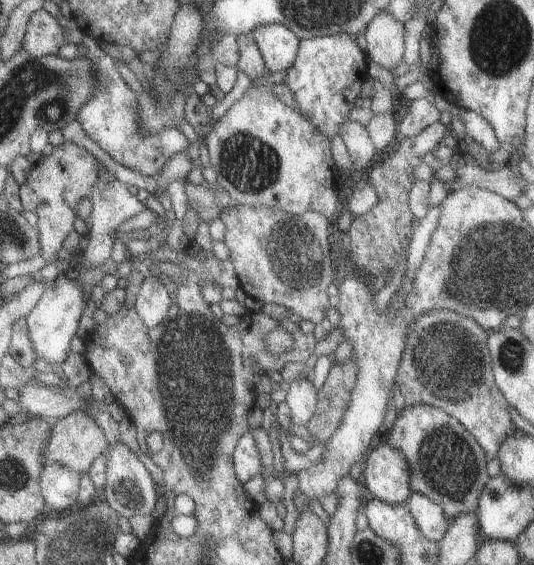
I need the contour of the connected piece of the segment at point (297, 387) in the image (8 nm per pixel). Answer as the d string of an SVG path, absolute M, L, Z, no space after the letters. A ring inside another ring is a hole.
M308 377L290 381L287 388L284 401L291 409L292 424L305 426L315 413L318 390Z

